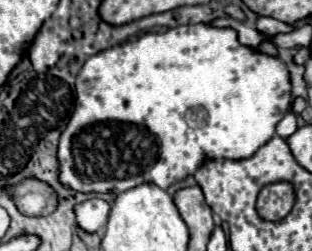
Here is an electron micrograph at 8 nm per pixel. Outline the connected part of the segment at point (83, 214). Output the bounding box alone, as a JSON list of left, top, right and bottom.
[75,197,111,233]

